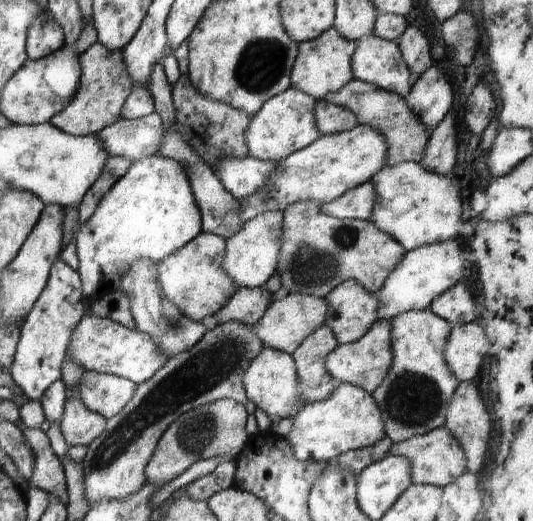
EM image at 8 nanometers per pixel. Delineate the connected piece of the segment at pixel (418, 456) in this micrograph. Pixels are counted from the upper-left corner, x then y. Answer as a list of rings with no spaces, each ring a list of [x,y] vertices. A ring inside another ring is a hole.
[[[446,427],[436,428],[427,434],[414,436],[400,444],[394,444],[389,454],[409,459],[413,465],[414,483],[440,486],[442,489],[454,484],[454,481],[462,477],[467,469],[465,451]]]

